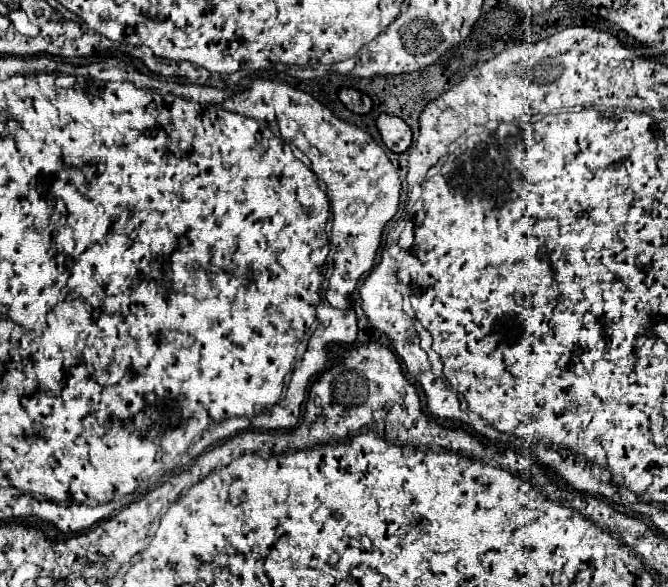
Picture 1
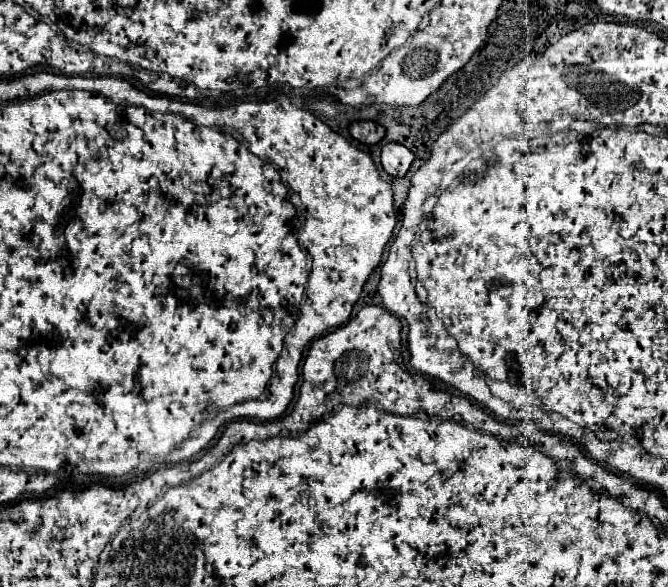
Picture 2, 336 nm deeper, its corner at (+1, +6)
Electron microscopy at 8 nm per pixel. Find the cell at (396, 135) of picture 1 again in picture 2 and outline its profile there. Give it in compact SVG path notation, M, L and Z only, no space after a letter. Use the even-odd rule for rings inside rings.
M387 142L381 150L381 164L391 176L405 176L413 162L413 152L397 142Z

